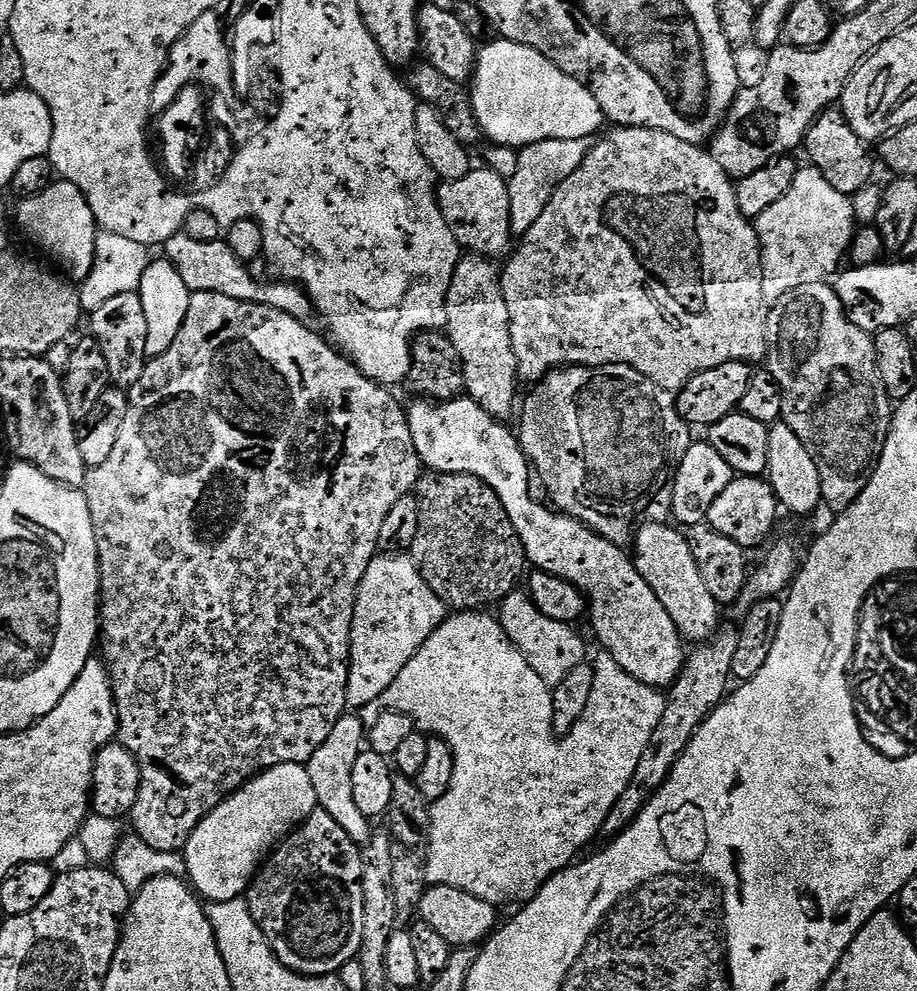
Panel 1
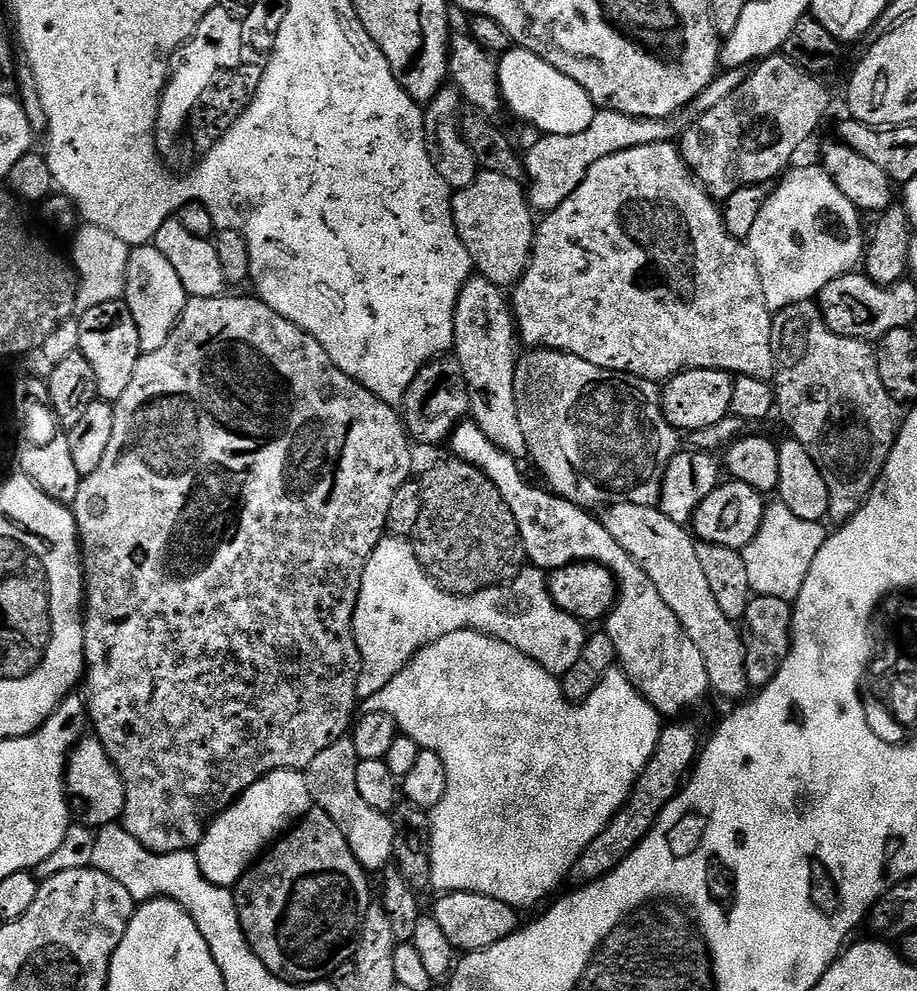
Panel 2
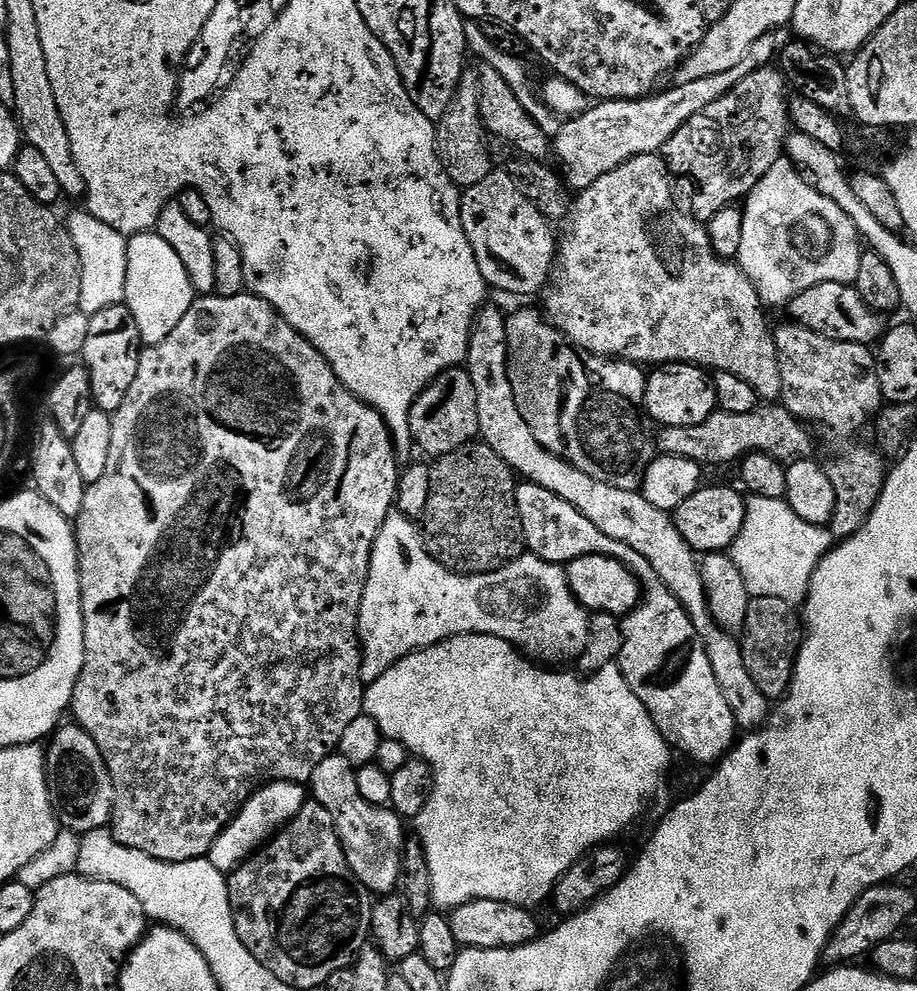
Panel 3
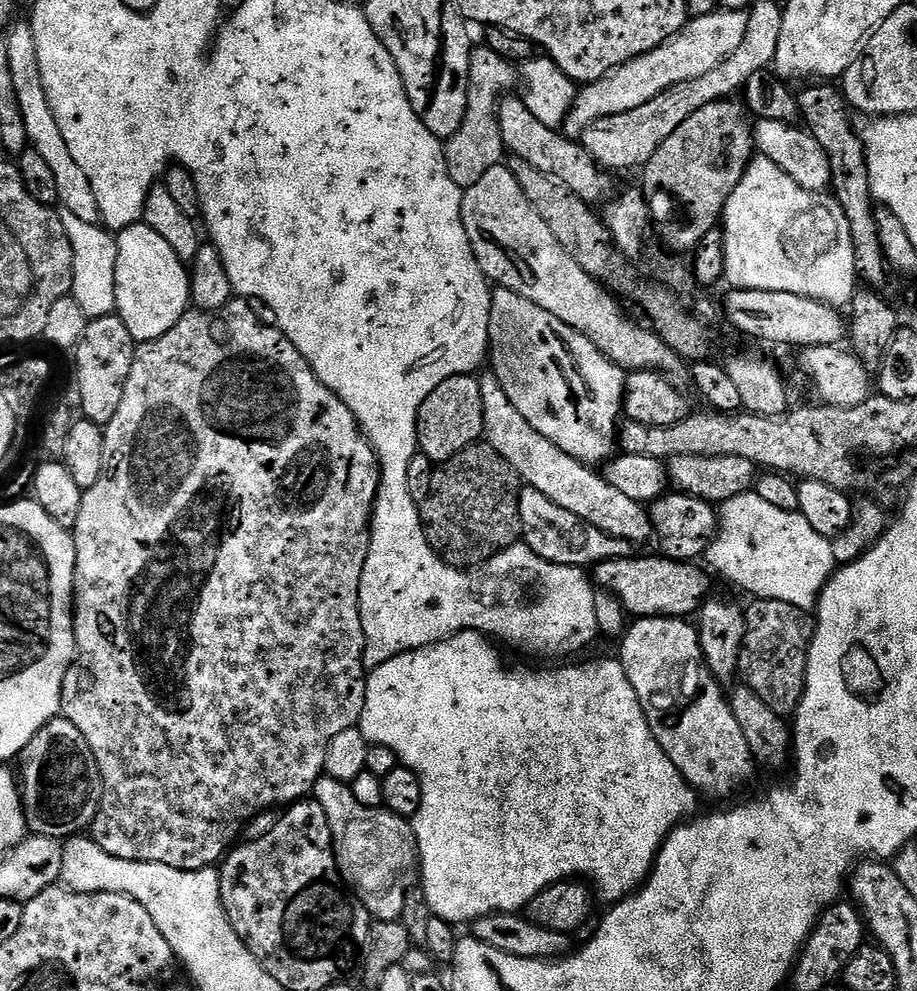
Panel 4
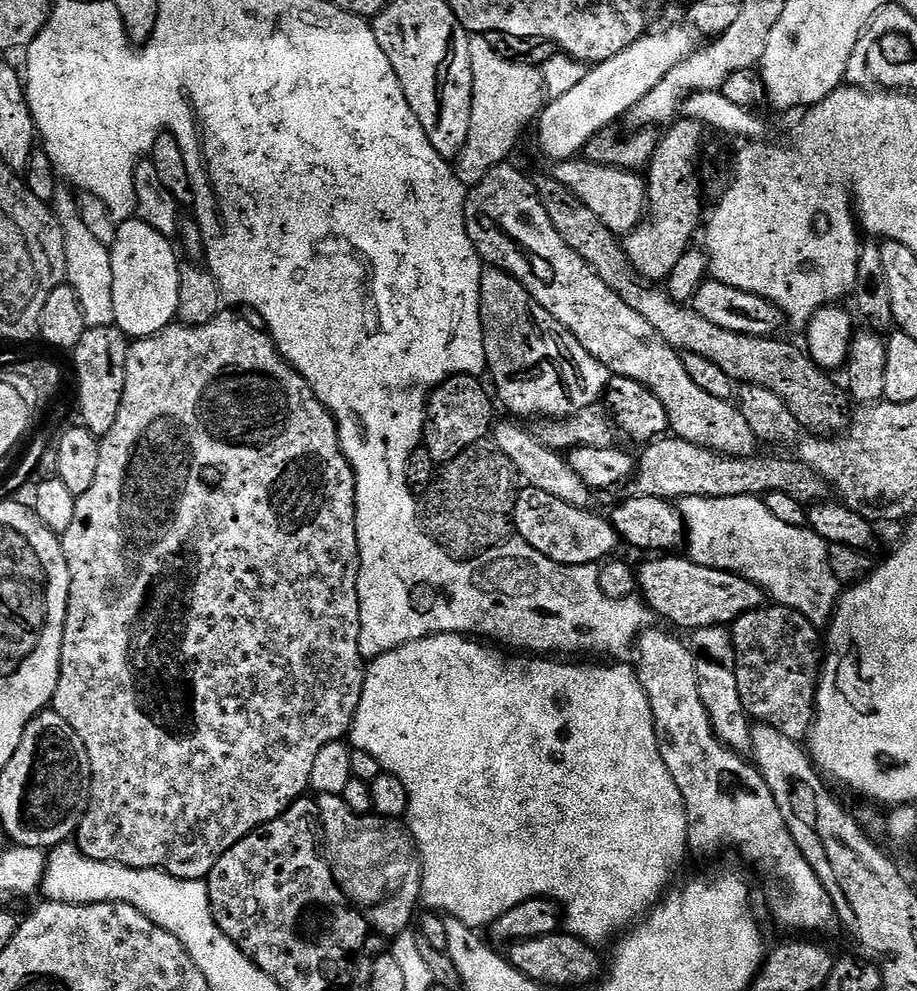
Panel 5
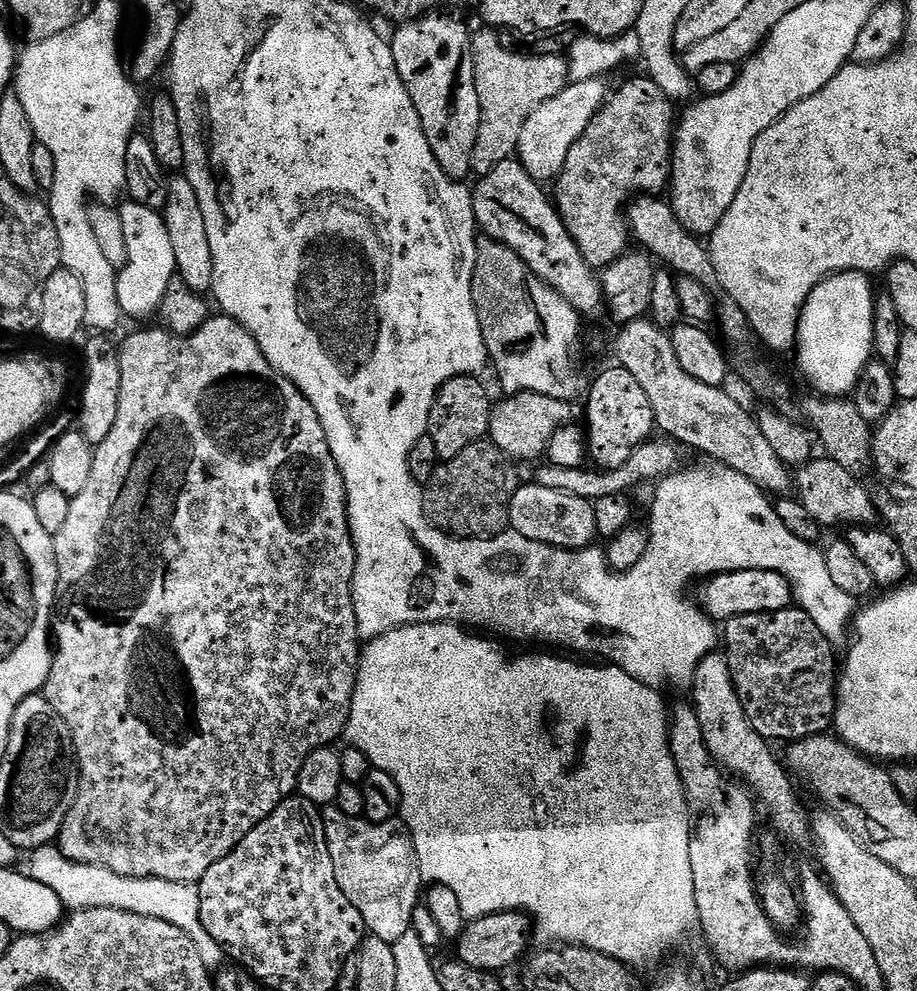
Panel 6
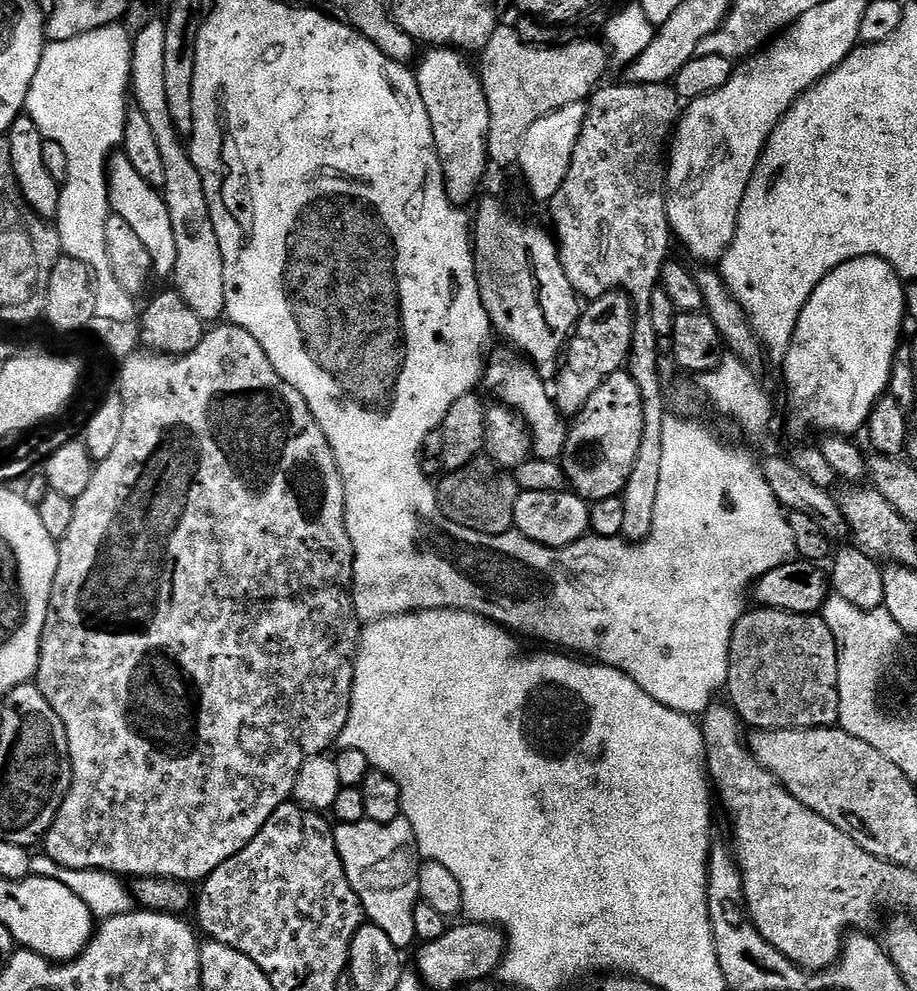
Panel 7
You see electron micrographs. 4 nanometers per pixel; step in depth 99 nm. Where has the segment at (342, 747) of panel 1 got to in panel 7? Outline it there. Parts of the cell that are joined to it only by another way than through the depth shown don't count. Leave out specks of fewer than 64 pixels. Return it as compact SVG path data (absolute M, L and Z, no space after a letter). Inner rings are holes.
M401 818L385 824L366 819L353 824L337 823L334 835L344 877L350 882L354 894L358 894L367 923L383 930L396 948L407 950L411 944L415 945L413 912L420 900L418 874L422 857L416 847L410 822Z

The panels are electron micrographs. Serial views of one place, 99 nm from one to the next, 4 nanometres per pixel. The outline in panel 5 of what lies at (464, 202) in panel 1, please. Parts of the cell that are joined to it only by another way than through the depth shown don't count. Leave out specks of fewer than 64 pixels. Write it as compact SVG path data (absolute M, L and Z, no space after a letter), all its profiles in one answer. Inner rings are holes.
M512 162L499 164L486 178L471 189L468 197L468 230L475 240L477 248L485 257L497 256L504 270L515 276L521 284L528 288L533 301L554 315L577 339L584 344L592 355L607 365L612 376L634 378L634 382L642 382L660 397L666 406L669 429L684 440L694 442L703 448L714 448L717 452L726 452L731 456L751 456L757 451L758 437L746 422L746 414L732 400L714 398L708 394L686 370L684 356L666 340L642 316L587 264L584 259L568 244L566 238L554 226L548 213L546 200L536 193L532 180Z

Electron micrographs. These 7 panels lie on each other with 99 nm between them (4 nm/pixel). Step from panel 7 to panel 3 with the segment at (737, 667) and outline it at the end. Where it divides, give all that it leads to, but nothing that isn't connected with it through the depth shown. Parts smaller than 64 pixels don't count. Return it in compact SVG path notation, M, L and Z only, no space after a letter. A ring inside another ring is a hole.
M752 597L746 610L740 649L746 658L746 670L750 670L750 678L754 678L758 690L766 694L768 701L779 702L788 695L804 634L801 613L793 605L787 604L782 598Z

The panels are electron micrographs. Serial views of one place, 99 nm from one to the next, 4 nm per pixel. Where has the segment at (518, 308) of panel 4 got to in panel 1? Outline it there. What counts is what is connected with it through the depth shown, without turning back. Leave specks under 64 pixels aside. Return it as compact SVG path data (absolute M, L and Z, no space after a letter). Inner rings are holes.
M607 364L602 368L554 368L547 372L540 380L531 385L532 393L524 400L524 409L520 412L520 428L518 427L518 439L520 441L521 453L530 461L531 467L540 475L540 480L544 483L544 488L548 491L548 496L553 500L559 511L566 516L572 516L575 520L587 524L589 528L599 529L600 523L612 524L616 512L621 508L628 516L636 516L640 512L640 500L648 504L652 496L660 492L660 487L667 485L673 479L679 462L686 454L686 450L694 443L692 436L693 429L685 424L684 417L676 411L673 397L665 393L664 389L659 388L652 380L640 376L638 370L628 368L624 364Z

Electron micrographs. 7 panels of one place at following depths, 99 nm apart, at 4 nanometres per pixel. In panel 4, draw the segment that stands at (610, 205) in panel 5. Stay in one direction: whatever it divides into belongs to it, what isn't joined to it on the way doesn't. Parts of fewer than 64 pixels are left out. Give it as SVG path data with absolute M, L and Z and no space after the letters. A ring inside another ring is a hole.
M514 94L505 95L497 105L497 120L504 147L512 155L522 158L535 169L558 178L571 192L586 203L604 206L613 199L614 180L609 171L603 170L583 143L565 136L555 128L539 122L530 112L524 100Z

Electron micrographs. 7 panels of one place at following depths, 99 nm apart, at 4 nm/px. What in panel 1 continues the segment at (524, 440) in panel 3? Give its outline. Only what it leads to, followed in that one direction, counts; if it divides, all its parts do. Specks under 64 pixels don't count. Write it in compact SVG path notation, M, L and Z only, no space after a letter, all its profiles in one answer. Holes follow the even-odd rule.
M461 255L446 294L446 335L458 350L467 399L478 402L486 414L508 418L516 400L516 359L510 342L510 322L500 290L500 272L486 256ZM644 524L637 530L634 551L636 569L642 578L646 578L658 602L666 606L666 614L674 618L674 626L685 641L710 640L721 627L721 605L716 603L709 588L702 582L702 574L698 574L698 564L694 562L694 554L690 554L687 535L679 527L669 524Z

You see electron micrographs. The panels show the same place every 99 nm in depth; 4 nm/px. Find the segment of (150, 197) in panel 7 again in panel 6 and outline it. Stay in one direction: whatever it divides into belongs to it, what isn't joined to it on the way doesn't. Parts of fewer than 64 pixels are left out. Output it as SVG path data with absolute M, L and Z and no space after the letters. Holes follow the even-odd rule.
M128 202L125 208L121 207L119 209L119 214L126 230L129 248L128 263L119 269L116 282L120 305L125 317L155 317L160 308L163 307L164 300L178 276L172 235L163 215L157 209L147 208L135 202Z

